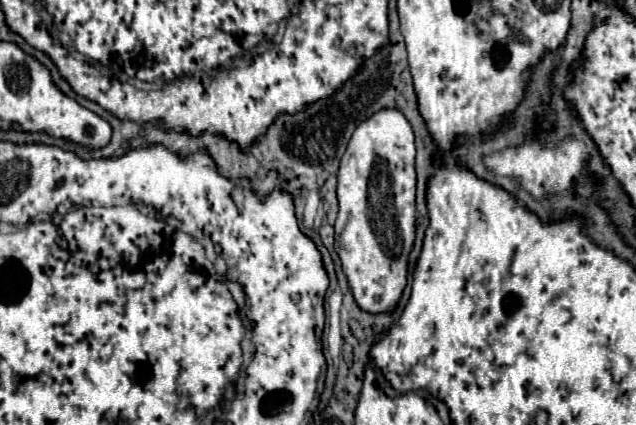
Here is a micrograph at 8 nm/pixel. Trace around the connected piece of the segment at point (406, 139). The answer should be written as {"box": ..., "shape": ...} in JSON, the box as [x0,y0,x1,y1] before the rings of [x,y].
{"box":[335,108,415,314],"shape":[[[381,108],[359,124],[339,166],[335,250],[361,310],[389,314],[407,284],[407,264],[415,242],[415,134],[397,108]]]}

